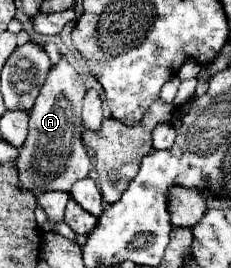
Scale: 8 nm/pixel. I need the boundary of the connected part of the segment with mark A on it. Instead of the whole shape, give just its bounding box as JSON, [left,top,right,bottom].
[18,55,92,193]

